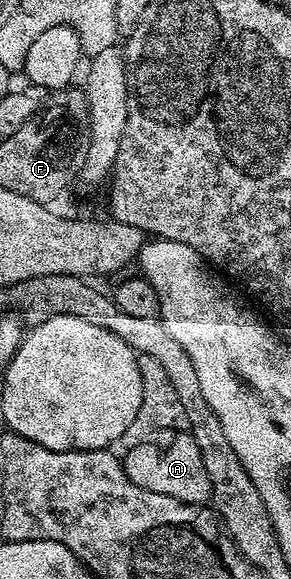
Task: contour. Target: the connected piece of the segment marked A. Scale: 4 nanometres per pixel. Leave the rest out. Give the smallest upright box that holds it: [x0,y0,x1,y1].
[123,432,212,505]

